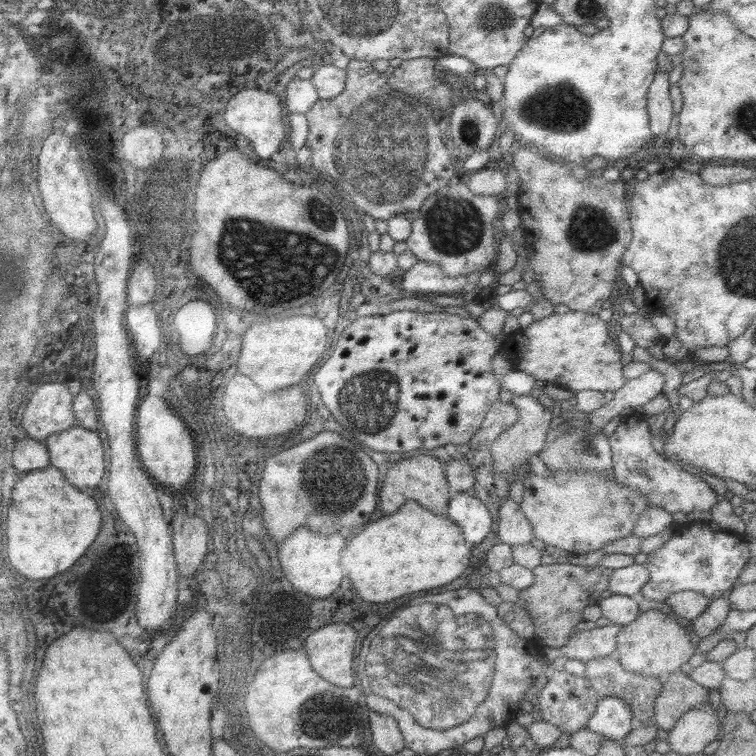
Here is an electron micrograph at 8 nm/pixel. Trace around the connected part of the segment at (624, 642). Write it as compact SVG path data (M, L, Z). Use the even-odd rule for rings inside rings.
M649 609L619 627L613 657L617 659L621 668L629 673L641 677L655 677L662 681L665 676L677 672L679 666L685 664L689 656L695 652L695 647L689 639L687 631L683 630L682 622L670 619L655 609Z

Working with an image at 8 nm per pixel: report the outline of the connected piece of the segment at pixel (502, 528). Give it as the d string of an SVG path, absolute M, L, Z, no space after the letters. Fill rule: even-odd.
M509 497L506 498L498 509L497 515L497 540L507 546L530 544L534 538L531 525L523 516L518 504Z

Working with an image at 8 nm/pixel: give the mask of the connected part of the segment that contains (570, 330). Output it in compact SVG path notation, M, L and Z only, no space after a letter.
M573 310L565 314L552 312L529 326L519 328L509 336L509 340L513 340L514 370L574 393L580 390L614 392L626 381L622 375L625 357L620 353L616 340L609 337L605 324L595 314Z

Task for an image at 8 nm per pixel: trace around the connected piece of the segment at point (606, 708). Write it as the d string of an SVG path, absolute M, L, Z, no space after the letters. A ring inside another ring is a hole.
M605 696L596 703L593 715L585 727L603 739L620 742L631 730L632 718L627 703L615 696Z

